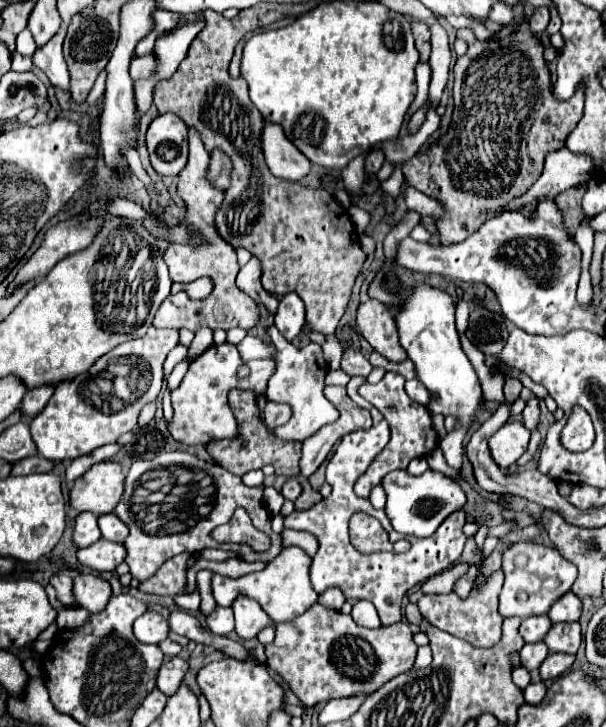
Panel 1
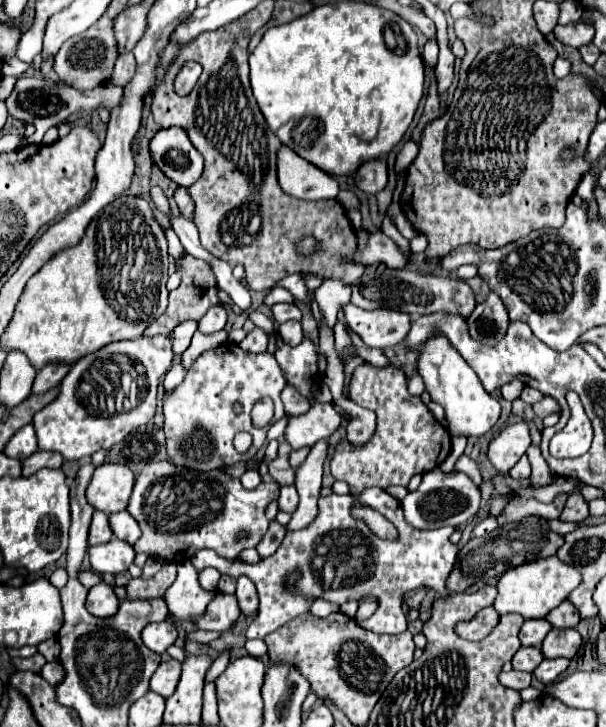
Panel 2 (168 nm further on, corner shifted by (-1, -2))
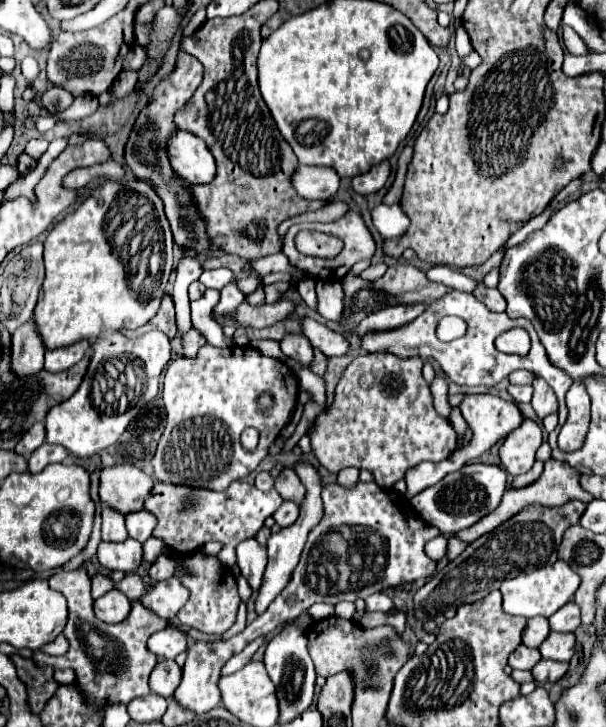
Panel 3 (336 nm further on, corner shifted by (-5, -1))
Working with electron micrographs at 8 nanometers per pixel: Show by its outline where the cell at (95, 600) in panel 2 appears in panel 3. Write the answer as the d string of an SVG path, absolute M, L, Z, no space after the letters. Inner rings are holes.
M112 589L104 597L94 601L94 613L104 623L124 621L128 617L128 613L130 613L130 607L132 607L130 599L124 597L124 593L120 593L118 589Z

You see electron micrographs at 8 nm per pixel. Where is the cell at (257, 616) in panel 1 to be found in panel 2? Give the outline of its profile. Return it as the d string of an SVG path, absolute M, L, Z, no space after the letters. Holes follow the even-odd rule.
M246 576L238 578L236 584L236 598L238 598L238 606L240 612L244 616L254 616L258 612L258 594L256 594L256 586L252 580L248 580Z

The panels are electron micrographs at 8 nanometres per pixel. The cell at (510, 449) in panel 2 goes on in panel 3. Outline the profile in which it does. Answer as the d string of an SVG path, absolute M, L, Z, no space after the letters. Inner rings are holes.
M526 419L516 431L512 431L504 439L500 447L502 467L510 475L528 473L536 461L536 451L540 445L542 445L542 427L536 421Z

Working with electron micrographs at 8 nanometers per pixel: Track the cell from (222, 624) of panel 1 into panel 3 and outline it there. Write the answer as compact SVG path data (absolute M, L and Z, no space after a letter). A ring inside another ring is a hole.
M202 551L186 555L182 559L180 583L190 591L190 599L178 611L178 619L182 627L194 627L208 635L222 635L232 627L232 623L236 621L240 595L232 571L226 565L222 565L220 559L204 555Z

